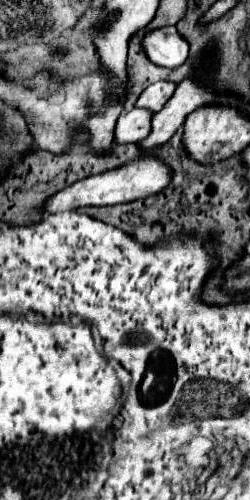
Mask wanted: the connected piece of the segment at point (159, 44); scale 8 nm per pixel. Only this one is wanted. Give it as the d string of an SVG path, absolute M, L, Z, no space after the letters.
M163 26L157 30L151 30L141 40L145 56L163 68L177 68L181 66L189 56L189 44L179 36L175 26Z

